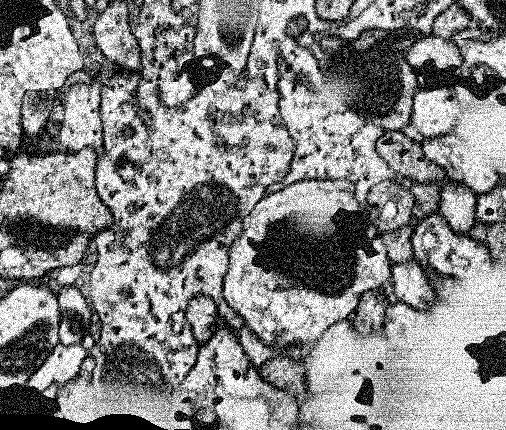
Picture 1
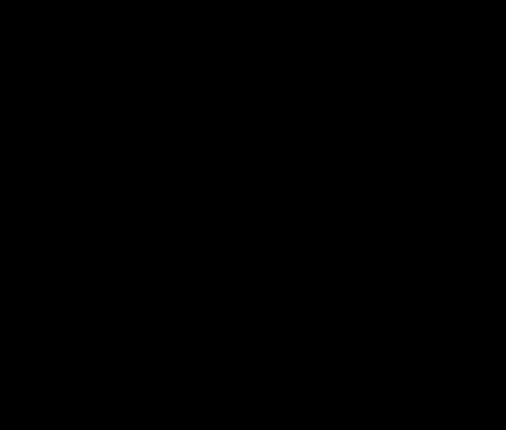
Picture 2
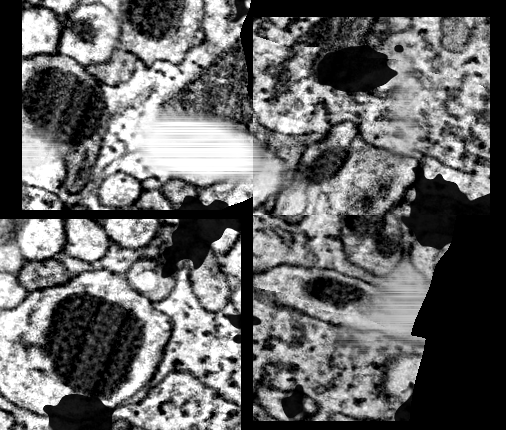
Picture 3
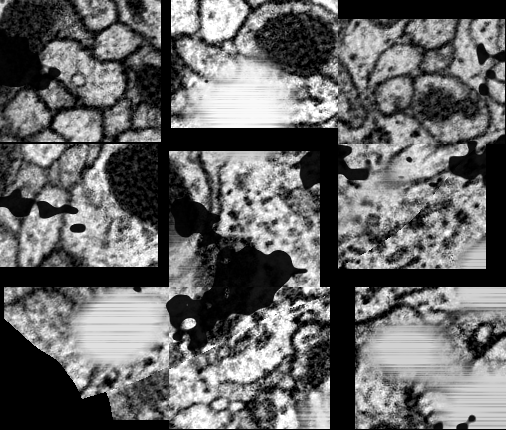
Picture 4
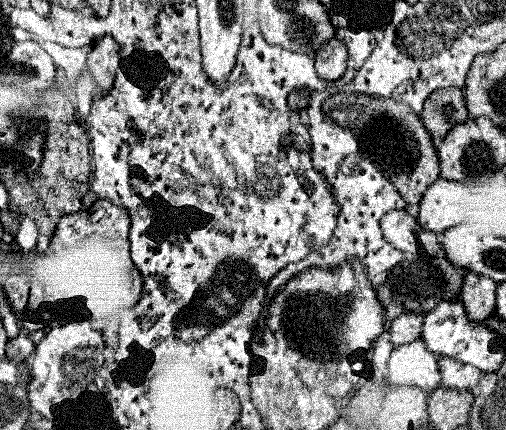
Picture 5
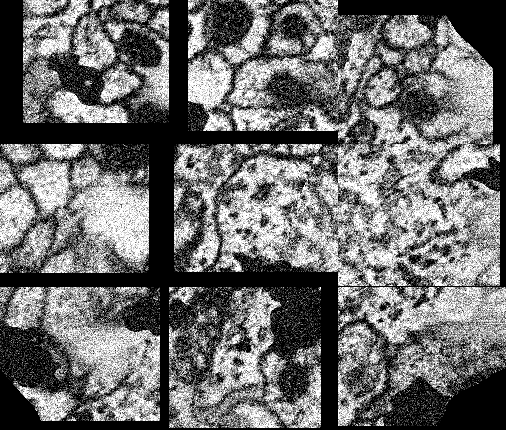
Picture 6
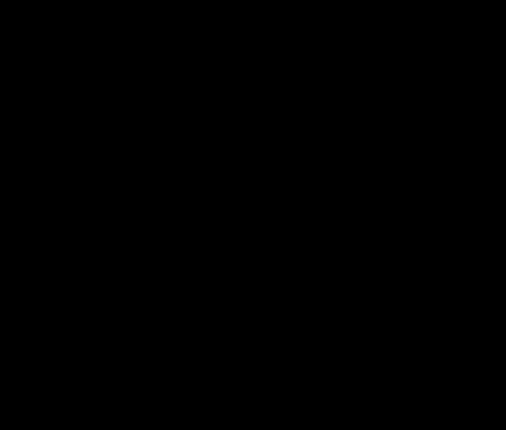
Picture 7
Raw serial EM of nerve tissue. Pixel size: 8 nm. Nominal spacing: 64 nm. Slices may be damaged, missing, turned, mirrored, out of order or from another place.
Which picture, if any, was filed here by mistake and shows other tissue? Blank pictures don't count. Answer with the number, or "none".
none

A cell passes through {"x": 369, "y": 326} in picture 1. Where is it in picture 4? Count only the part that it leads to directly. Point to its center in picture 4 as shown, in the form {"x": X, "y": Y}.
{"x": 65, "y": 172}

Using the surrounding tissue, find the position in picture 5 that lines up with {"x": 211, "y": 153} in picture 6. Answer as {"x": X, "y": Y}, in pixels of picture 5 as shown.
{"x": 367, "y": 233}

